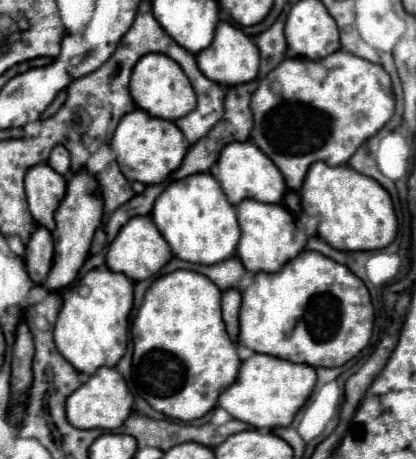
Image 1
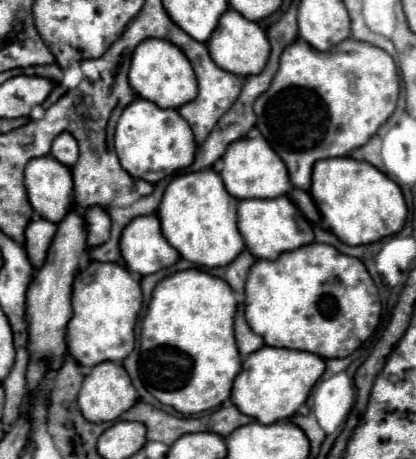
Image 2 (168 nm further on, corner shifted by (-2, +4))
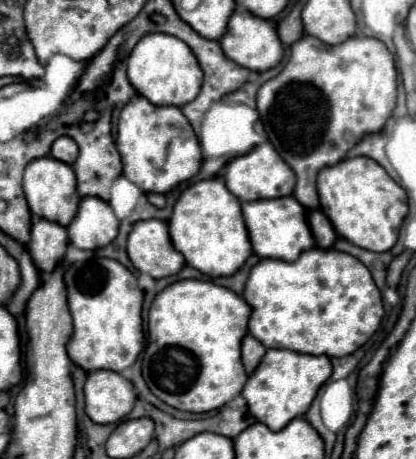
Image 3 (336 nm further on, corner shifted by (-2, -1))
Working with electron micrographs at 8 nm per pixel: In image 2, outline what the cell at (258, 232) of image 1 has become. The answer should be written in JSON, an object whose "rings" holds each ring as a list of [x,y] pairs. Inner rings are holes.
{"rings":[[[288,195],[276,199],[242,199],[238,201],[238,229],[248,251],[256,259],[272,259],[284,251],[298,249],[314,241],[312,223],[298,211]]]}

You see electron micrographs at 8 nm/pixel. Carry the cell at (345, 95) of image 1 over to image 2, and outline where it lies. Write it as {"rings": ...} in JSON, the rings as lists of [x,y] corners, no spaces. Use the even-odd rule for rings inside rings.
{"rings":[[[350,37],[334,45],[330,51],[318,51],[310,43],[296,39],[292,45],[288,45],[288,49],[284,49],[284,57],[280,57],[280,69],[274,75],[268,91],[254,101],[254,113],[258,117],[256,127],[286,163],[290,181],[294,169],[294,189],[308,191],[312,165],[328,157],[346,157],[352,149],[362,147],[394,113],[398,91],[398,71],[392,57],[384,49]]]}

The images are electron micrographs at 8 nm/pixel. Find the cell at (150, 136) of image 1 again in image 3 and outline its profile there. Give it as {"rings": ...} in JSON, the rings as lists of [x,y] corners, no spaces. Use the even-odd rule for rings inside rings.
{"rings":[[[142,96],[136,102],[124,106],[118,120],[116,148],[124,166],[122,174],[144,192],[164,194],[176,184],[192,178],[202,164],[198,138],[180,108],[158,108]]]}

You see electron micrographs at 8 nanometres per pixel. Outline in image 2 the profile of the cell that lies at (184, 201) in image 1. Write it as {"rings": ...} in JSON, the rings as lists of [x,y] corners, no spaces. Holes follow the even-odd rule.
{"rings":[[[204,169],[172,179],[164,191],[158,219],[164,237],[184,259],[202,267],[224,267],[244,251],[244,239],[236,227],[236,209],[238,199],[224,189],[222,177],[214,169]]]}

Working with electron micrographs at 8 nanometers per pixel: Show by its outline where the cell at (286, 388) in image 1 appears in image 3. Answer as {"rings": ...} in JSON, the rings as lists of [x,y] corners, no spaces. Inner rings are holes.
{"rings":[[[268,350],[260,366],[250,374],[242,396],[246,398],[250,414],[276,432],[282,430],[290,420],[304,416],[318,388],[330,378],[330,374],[332,364],[328,356],[310,356],[292,350]]]}

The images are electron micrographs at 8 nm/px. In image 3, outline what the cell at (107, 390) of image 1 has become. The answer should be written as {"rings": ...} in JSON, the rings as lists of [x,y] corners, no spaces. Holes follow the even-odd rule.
{"rings":[[[96,370],[84,384],[86,414],[96,424],[116,424],[132,412],[136,402],[134,386],[114,370]]]}

